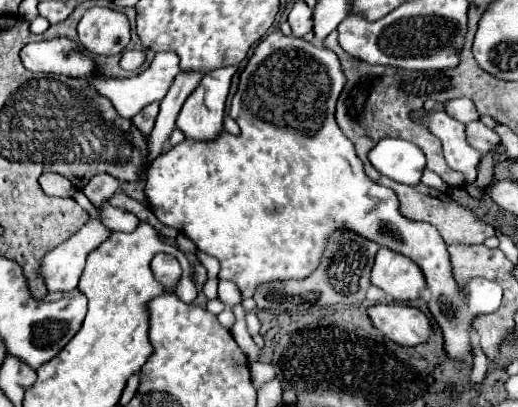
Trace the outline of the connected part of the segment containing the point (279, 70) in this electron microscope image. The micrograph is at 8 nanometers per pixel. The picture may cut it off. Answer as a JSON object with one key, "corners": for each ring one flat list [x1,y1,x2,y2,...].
{"corners":[[273,31,269,33,265,39,261,39,261,43,255,47,253,55,249,57,241,77,239,77,239,87,237,87,237,93,233,95,233,103,231,103,231,117,237,121,237,125,241,127,241,133,239,135,231,135,227,131,219,133,219,137,215,137,215,141,183,141,179,145,175,145,173,149,169,149,165,155,157,157,155,161,151,161,149,169,147,169,147,197,149,197,149,207,151,211,159,217,161,223,169,225,169,227,175,227,179,233,187,235,199,251,207,253,207,255,213,255,219,259,221,263,221,273,219,273,219,279,227,279,227,281,233,281,239,291,241,291,241,297,247,299,253,295,255,287,261,285,261,283,269,283,269,281,275,281,275,279,305,279,309,277,309,273,313,273,319,265,319,259,323,255,323,247,325,247,325,241,327,237,335,231,335,229,351,229,355,233,359,233,361,237,365,239,371,239,383,247,389,247,397,253,403,253,405,257,413,259,419,269,423,271,423,277,427,281,427,289,431,291,429,295,429,301,427,301,427,307,433,315,433,321,435,325,439,327,441,335,443,335,443,351,445,355,451,359,451,361,467,361,473,353,473,343,471,343,471,333,473,333,473,319,477,315,483,315,483,313,491,313,499,307,501,303,501,287,489,279,481,279,481,277,475,277,471,281,467,281,467,285,459,285,455,281,455,275,453,275,453,267,451,267,451,261,449,261,449,253,447,253,447,245,445,241,439,237,437,229,429,223,417,223,417,221,407,221,401,213,399,213,399,201,397,201,397,195,387,189,387,187,381,187,381,185,375,185,363,171,363,163,361,159,355,155,355,147,353,143,341,133,341,129,337,127,335,123,335,103,337,103,337,97,343,89,343,83,345,83,345,77,341,73,341,65,339,65,339,59,333,51,329,49,321,49,321,47,315,47,313,43,307,43,305,39,297,39,297,37,285,37,283,33,279,31]]}

